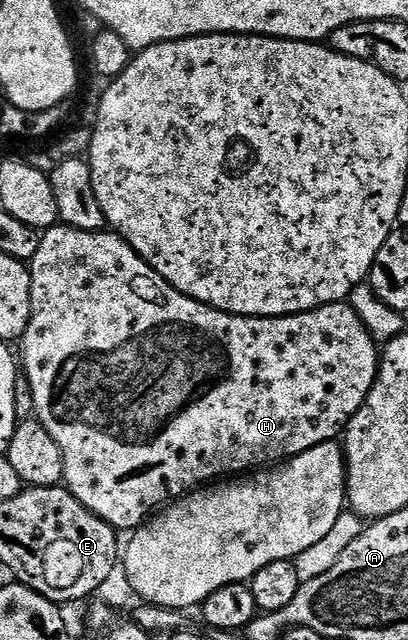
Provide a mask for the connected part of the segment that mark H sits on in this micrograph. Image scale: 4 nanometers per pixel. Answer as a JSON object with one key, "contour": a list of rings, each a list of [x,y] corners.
{"contour":[[[64,223],[44,230],[41,233],[39,251],[35,251],[33,260],[28,262],[33,314],[25,336],[19,341],[23,377],[24,380],[25,377],[29,380],[29,393],[33,396],[33,409],[37,412],[34,413],[36,420],[55,439],[63,455],[64,484],[92,513],[102,517],[114,529],[132,531],[158,507],[180,499],[206,483],[213,483],[230,475],[245,475],[250,471],[284,462],[288,458],[298,457],[303,451],[324,441],[332,441],[349,418],[359,411],[362,403],[361,389],[365,389],[365,385],[357,385],[357,373],[361,373],[365,381],[369,381],[369,373],[377,373],[377,368],[373,366],[373,357],[379,353],[379,345],[376,340],[369,345],[374,338],[372,334],[365,337],[367,333],[361,333],[366,325],[364,322],[357,325],[360,316],[358,314],[353,317],[356,310],[349,303],[324,305],[306,313],[292,313],[289,317],[236,317],[234,313],[212,309],[209,305],[183,295],[176,287],[152,272],[140,273],[133,266],[133,261],[135,262],[133,250],[118,233],[88,233],[82,229],[71,229]]]}

